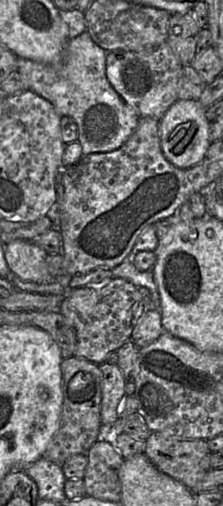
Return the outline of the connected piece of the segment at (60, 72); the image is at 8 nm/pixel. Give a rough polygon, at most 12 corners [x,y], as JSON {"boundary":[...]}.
{"boundary":[[85,31],[59,62],[16,71],[77,124],[83,156],[120,148],[139,116]]}

